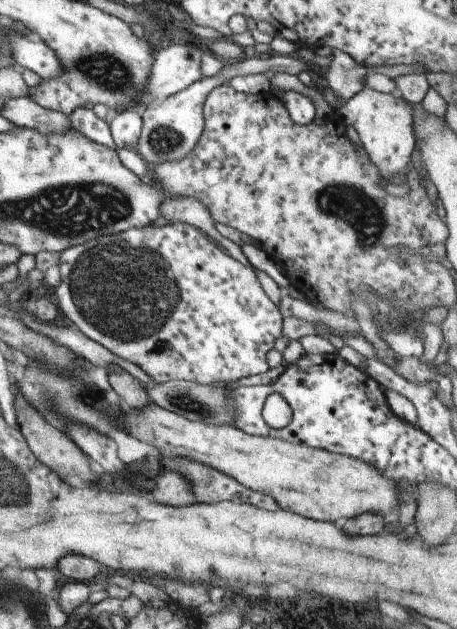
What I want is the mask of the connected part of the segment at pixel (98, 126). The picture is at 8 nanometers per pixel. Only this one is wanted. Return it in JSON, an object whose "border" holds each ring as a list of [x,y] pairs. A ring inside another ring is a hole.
{"border":[[[86,106],[74,108],[73,112],[69,113],[69,118],[76,132],[93,142],[104,144],[109,148],[114,147],[115,143],[109,125],[96,116],[93,109],[87,109]]]}

